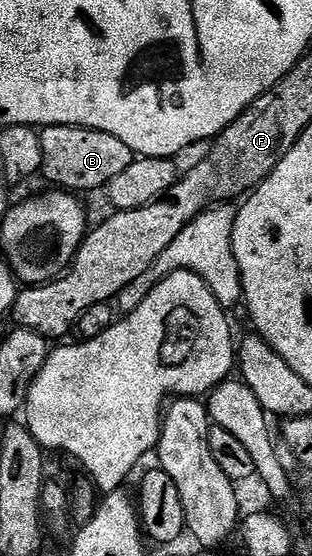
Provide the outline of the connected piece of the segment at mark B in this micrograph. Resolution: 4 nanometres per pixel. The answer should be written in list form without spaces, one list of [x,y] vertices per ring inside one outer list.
[[[44,126],[39,130],[42,177],[51,181],[52,187],[68,192],[79,190],[102,191],[120,172],[125,172],[133,160],[129,144],[117,140],[109,132],[90,130],[84,126]]]

